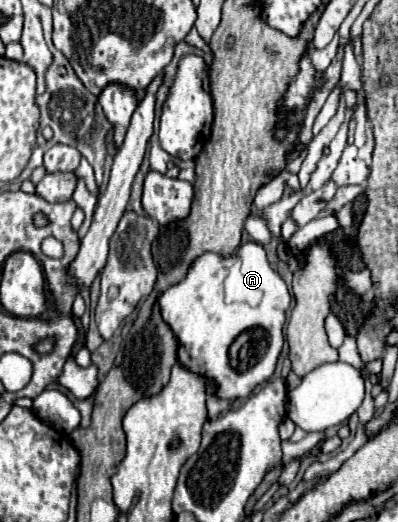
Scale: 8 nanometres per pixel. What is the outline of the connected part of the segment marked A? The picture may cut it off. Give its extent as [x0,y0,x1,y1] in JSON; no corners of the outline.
[158,244,292,398]

